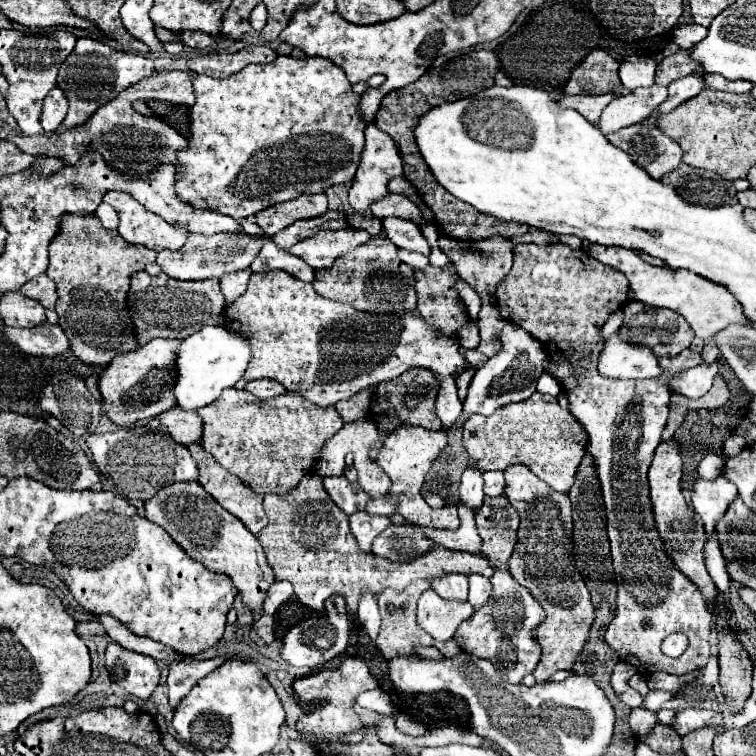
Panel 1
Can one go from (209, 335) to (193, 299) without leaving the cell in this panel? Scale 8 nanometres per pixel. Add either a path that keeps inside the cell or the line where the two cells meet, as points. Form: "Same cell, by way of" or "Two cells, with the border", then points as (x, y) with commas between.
Two cells, with the border (179, 341), (181, 341), (181, 339), (188, 338), (188, 336), (191, 336), (196, 332), (199, 332), (204, 326), (220, 325)

